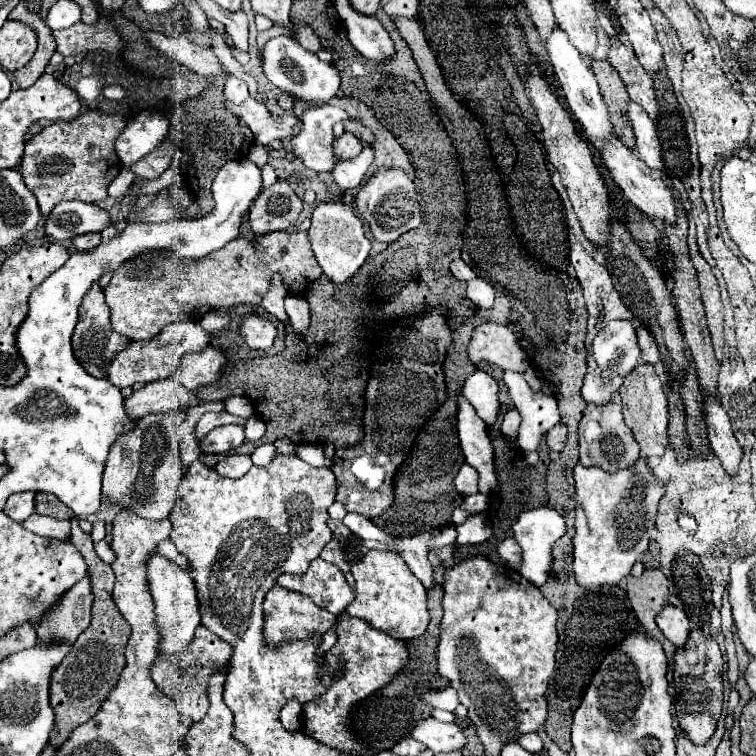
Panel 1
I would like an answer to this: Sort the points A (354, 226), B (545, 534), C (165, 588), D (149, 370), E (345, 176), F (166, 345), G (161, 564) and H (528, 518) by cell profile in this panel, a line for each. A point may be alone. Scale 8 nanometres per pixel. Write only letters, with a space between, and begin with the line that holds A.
A
B H
C G
D F
E

